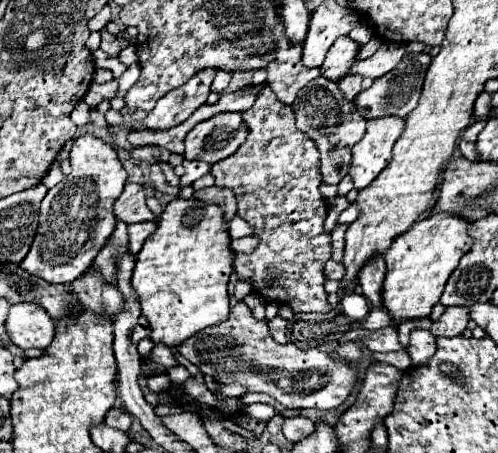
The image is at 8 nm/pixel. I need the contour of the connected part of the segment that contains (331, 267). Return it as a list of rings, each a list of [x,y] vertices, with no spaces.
[[[329,260],[325,264],[325,278],[327,280],[339,280],[339,278],[343,278],[343,264]]]

